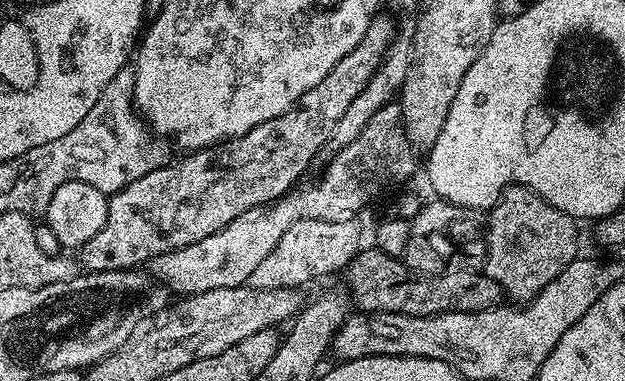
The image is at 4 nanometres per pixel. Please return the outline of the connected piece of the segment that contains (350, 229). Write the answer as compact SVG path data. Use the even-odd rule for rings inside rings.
M358 219L345 222L325 222L324 220L302 220L285 234L281 234L281 242L277 242L275 249L253 270L249 284L253 288L298 288L310 280L319 280L322 276L331 276L334 272L342 273L351 263L354 256L361 251L359 244Z

